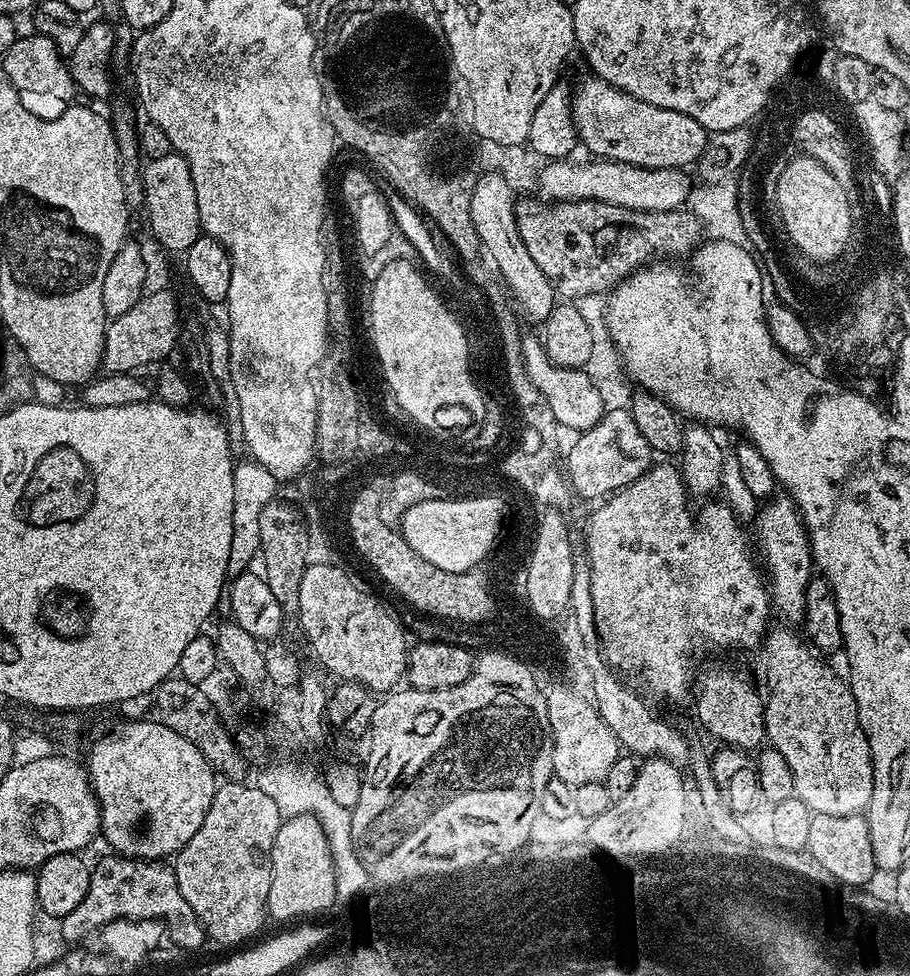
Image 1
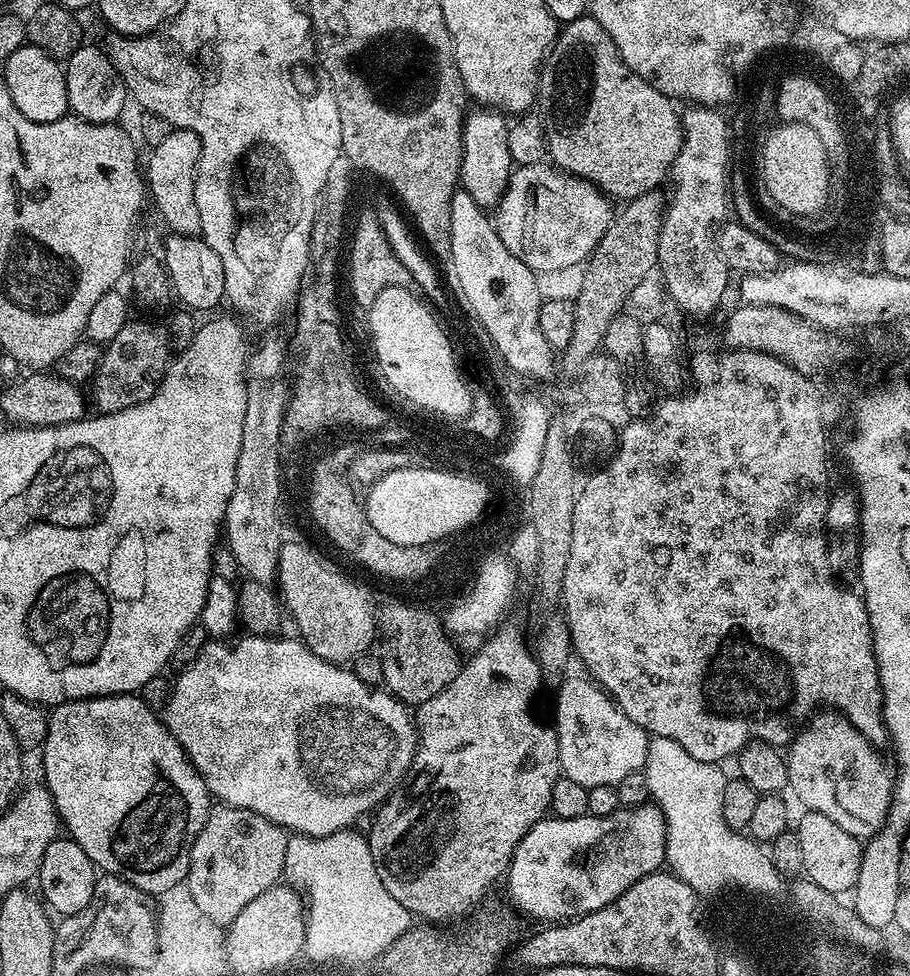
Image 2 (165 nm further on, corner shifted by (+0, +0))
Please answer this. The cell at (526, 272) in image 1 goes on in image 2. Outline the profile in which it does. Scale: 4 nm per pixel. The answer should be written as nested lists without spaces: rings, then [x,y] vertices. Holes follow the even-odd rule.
[[[480,106],[477,109],[477,112],[469,111],[464,118],[459,183],[462,190],[470,194],[474,202],[478,202],[478,206],[492,210],[499,204],[500,195],[506,190],[508,179],[512,177],[514,171],[508,141],[509,121],[499,111],[487,106]]]

